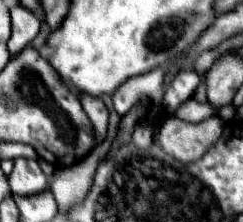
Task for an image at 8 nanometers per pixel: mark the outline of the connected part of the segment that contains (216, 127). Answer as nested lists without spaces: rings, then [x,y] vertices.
[[[169,115],[155,127],[153,143],[181,163],[193,163],[205,155],[221,133],[223,121],[219,117],[209,117],[201,123],[187,123],[175,115]]]

